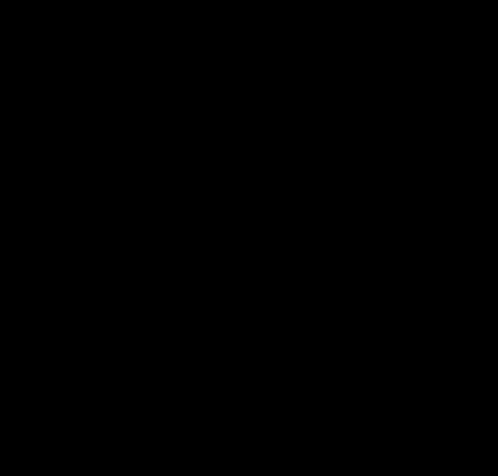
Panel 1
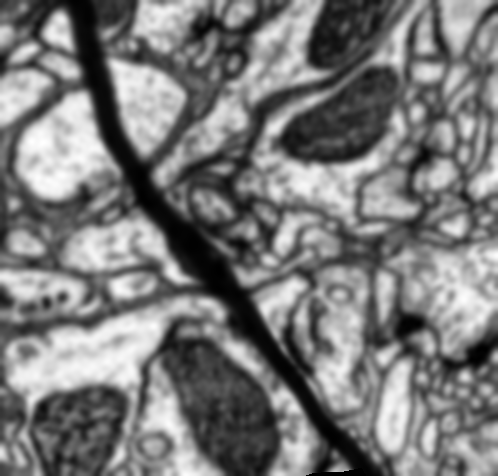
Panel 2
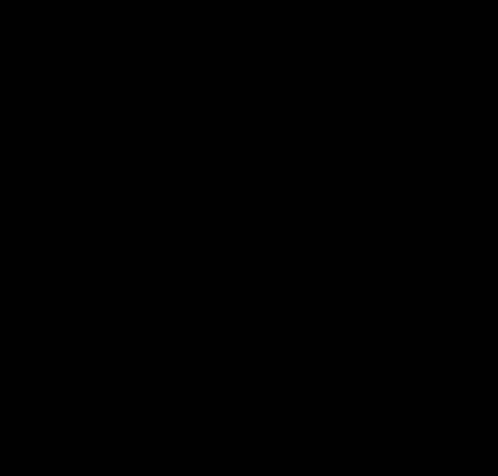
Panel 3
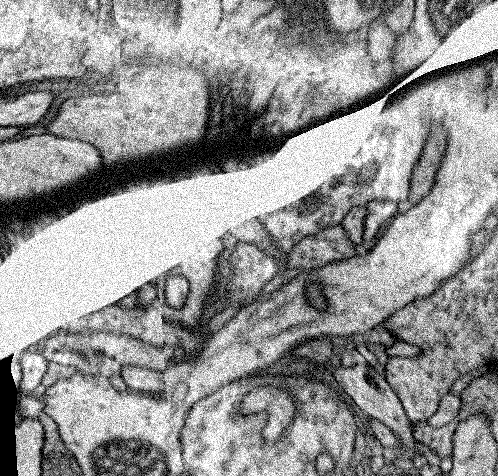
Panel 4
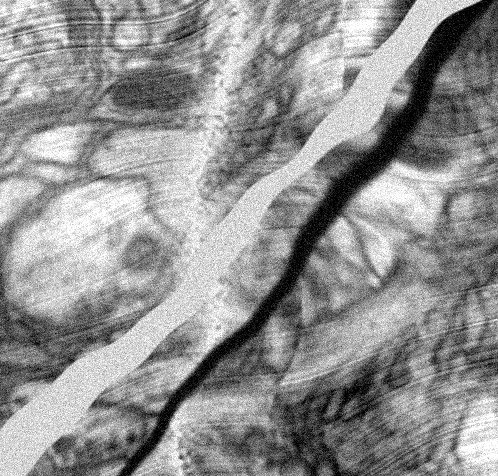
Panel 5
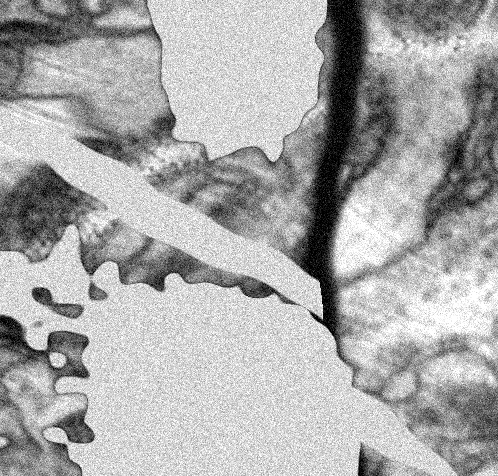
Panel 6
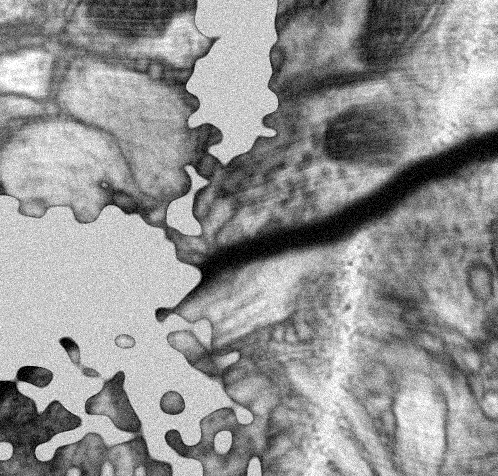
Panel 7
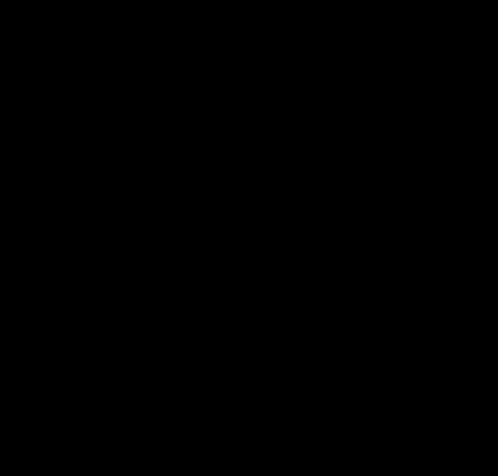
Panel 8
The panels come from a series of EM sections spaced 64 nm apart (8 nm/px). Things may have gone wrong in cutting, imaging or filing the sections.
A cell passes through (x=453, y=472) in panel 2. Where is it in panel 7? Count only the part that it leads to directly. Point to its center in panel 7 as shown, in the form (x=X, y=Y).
(x=483, y=466)

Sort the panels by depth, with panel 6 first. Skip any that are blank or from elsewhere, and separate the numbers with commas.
6, 4, 7, 5, 2

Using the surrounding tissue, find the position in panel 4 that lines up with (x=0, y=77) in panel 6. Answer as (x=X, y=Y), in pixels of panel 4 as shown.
(x=24, y=117)

